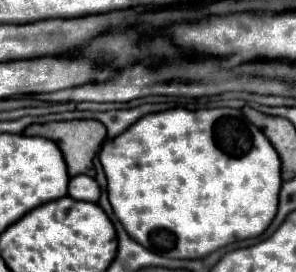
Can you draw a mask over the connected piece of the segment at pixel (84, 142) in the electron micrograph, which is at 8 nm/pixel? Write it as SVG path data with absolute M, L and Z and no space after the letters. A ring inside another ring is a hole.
M93 119L85 121L59 121L59 123L35 123L25 129L27 135L41 135L55 141L65 157L69 175L79 173L95 175L93 157L105 139L105 125Z

